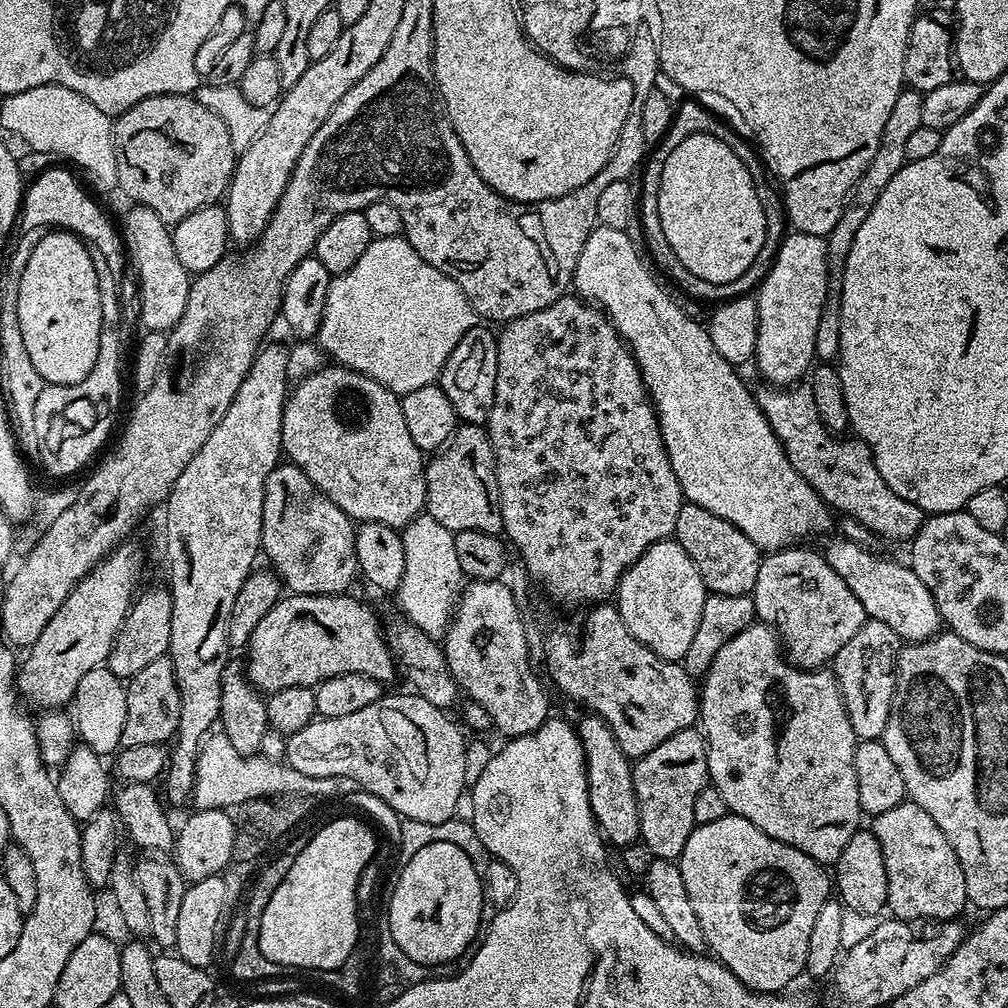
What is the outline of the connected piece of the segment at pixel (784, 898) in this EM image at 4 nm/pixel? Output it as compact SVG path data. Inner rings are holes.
M731 814L718 818L718 822L696 825L690 834L690 838L686 838L686 846L682 850L678 863L682 870L682 882L686 882L686 894L690 894L690 903L693 904L694 910L698 914L698 922L702 922L702 934L704 935L707 951L720 963L725 964L734 974L734 978L738 978L738 982L742 982L753 992L780 994L791 989L788 987L799 976L803 977L805 975L806 949L810 942L810 933L814 922L818 919L818 910L822 910L822 906L830 898L830 876L829 873L828 876L824 873L827 872L825 865L818 863L806 854L802 854L802 850L794 850L794 846L786 846L782 842L762 834L762 830L758 830L758 826L746 822L746 818Z

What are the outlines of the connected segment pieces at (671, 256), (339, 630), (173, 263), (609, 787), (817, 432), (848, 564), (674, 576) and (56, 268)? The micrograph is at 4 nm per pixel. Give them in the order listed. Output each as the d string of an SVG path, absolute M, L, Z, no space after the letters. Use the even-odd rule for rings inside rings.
M684 98L681 104L675 105L672 113L672 125L670 130L666 130L666 134L660 139L659 144L655 145L650 152L650 160L654 162L653 165L659 166L666 162L666 158L670 154L670 150L674 150L674 146L678 146L678 142L686 142L686 138L690 138L690 134L698 134L705 132L714 138L718 138L722 142L726 142L734 150L734 154L738 154L738 158L742 158L742 162L746 166L746 170L750 170L752 180L758 187L758 198L762 202L762 210L766 214L766 242L762 246L760 256L750 266L750 270L746 270L746 274L742 274L742 278L738 278L734 282L726 282L725 284L705 284L702 278L698 278L694 274L690 274L690 270L686 270L686 266L682 266L682 262L678 259L678 254L674 254L674 249L671 248L670 242L666 242L666 233L662 231L662 222L658 222L658 186L660 185L659 179L652 178L644 184L644 189L641 187L638 192L638 228L644 231L644 244L643 247L648 247L647 255L652 255L651 263L657 269L661 268L662 271L668 272L668 276L685 292L688 296L693 296L696 300L712 300L711 302L723 302L732 299L734 296L743 296L751 293L753 289L759 285L763 280L773 260L776 258L776 250L780 246L781 240L786 235L786 213L784 211L784 197L781 189L766 188L764 183L767 182L768 176L770 180L770 169L762 159L761 153L755 147L751 148L734 129L728 124L723 124L714 113L708 108L703 108L699 104L699 99Z
M352 594L335 596L297 596L285 595L270 610L266 610L262 622L251 628L252 637L248 639L246 653L246 671L248 680L262 694L271 694L278 690L286 690L290 686L312 688L321 684L326 678L334 678L338 674L362 674L381 682L397 679L398 669L392 652L388 648L382 620L368 604L355 600Z
M136 204L124 216L122 235L131 267L136 267L136 276L140 279L140 320L145 324L143 327L150 332L167 333L176 325L178 318L182 318L182 310L186 310L186 298L190 294L192 285L190 273L182 266L182 262L178 262L178 254L174 250L169 225L165 224L162 218L158 218L158 214L154 214L154 210Z
M584 714L578 723L580 742L584 747L586 774L588 775L588 797L590 810L609 845L624 849L627 844L640 840L640 815L638 798L634 794L634 778L630 757L618 746L610 726L601 716Z
M807 383L763 387L757 387L754 395L762 414L766 414L766 422L770 422L778 442L782 442L782 450L786 450L790 466L794 466L794 470L810 482L829 509L836 511L837 508L840 516L862 522L862 526L879 536L881 541L911 541L922 523L921 510L914 506L914 502L898 498L898 494L886 486L882 474L878 474L878 466L872 460L872 451L863 440L840 440L844 438L829 432L822 418L818 418L818 406L814 406L814 394Z
M843 538L832 540L822 548L825 562L831 566L834 574L838 574L838 578L842 578L842 582L846 582L846 586L850 586L854 598L862 602L867 619L886 622L886 626L890 626L890 630L894 630L894 634L904 642L928 640L937 635L942 628L940 611L930 590L922 586L922 578L918 578L907 563L899 564L880 554Z
M674 539L659 540L652 544L629 568L616 587L614 603L626 622L626 630L655 656L673 662L683 661L690 641L698 630L702 606L710 595L698 574L698 566L690 562L690 554L682 550Z
M48 230L41 235L18 282L17 310L26 354L30 354L34 370L44 379L45 385L77 384L86 378L86 374L90 374L90 370L94 370L94 362L98 358L99 332L102 330L102 302L92 252L75 232Z

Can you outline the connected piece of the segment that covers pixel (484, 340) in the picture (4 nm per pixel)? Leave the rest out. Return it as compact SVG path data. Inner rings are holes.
M477 326L466 330L466 334L454 346L450 358L440 371L440 389L450 398L457 417L466 424L487 425L488 415L494 406L494 382L498 362L496 361L496 341L498 339L491 327Z

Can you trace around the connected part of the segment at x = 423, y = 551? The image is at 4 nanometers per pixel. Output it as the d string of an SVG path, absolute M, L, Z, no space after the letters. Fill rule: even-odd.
M421 514L404 525L400 537L402 551L406 554L406 570L395 590L394 599L404 610L402 614L405 619L430 637L443 637L452 623L452 614L460 599L460 580L465 579L464 571L458 566L458 553L454 550L456 533L446 530L446 526L442 526L442 522L437 522L433 516Z

